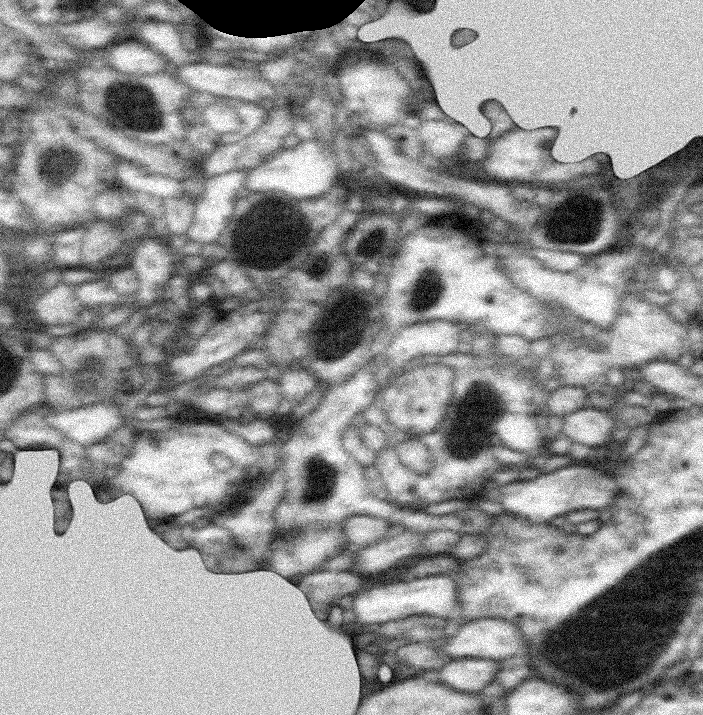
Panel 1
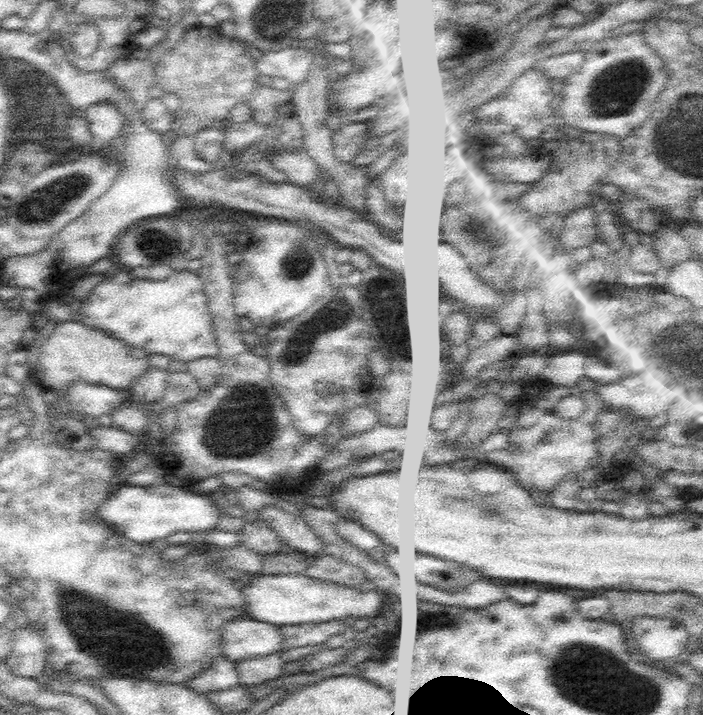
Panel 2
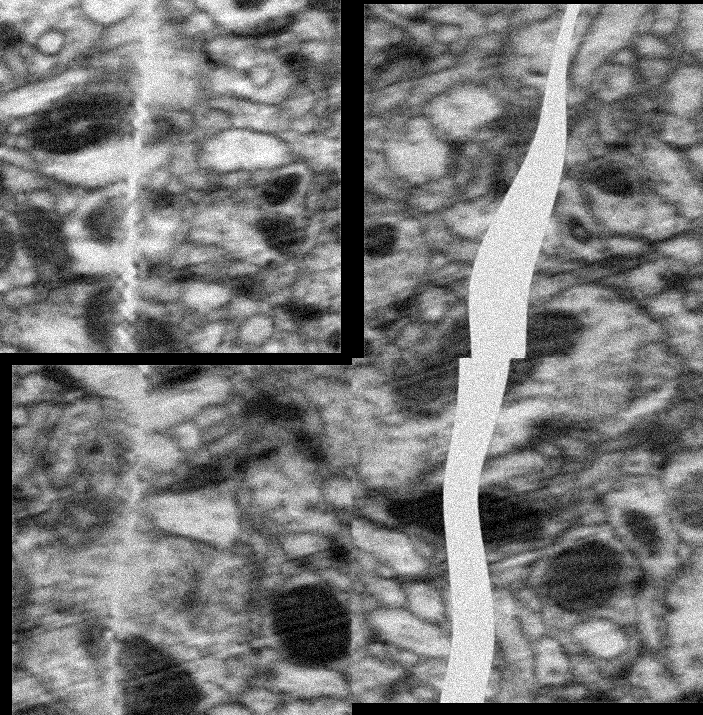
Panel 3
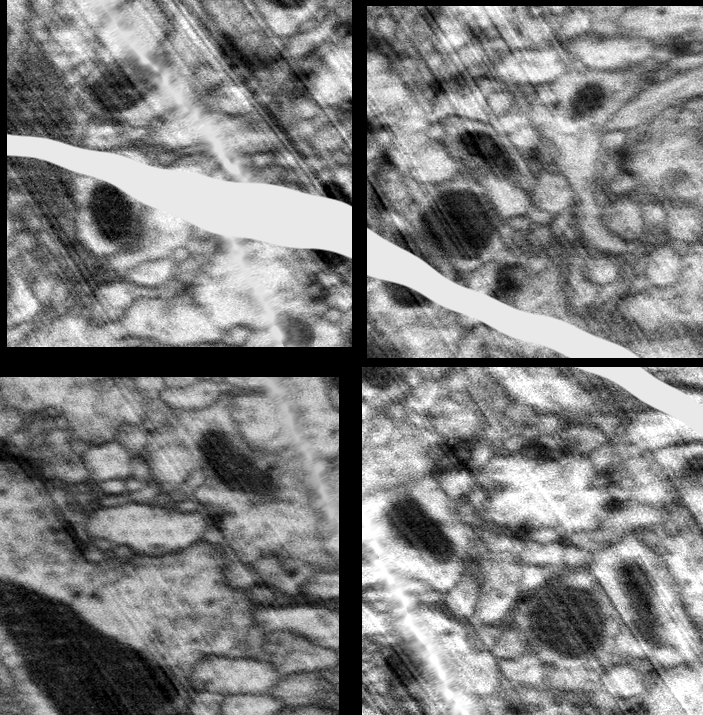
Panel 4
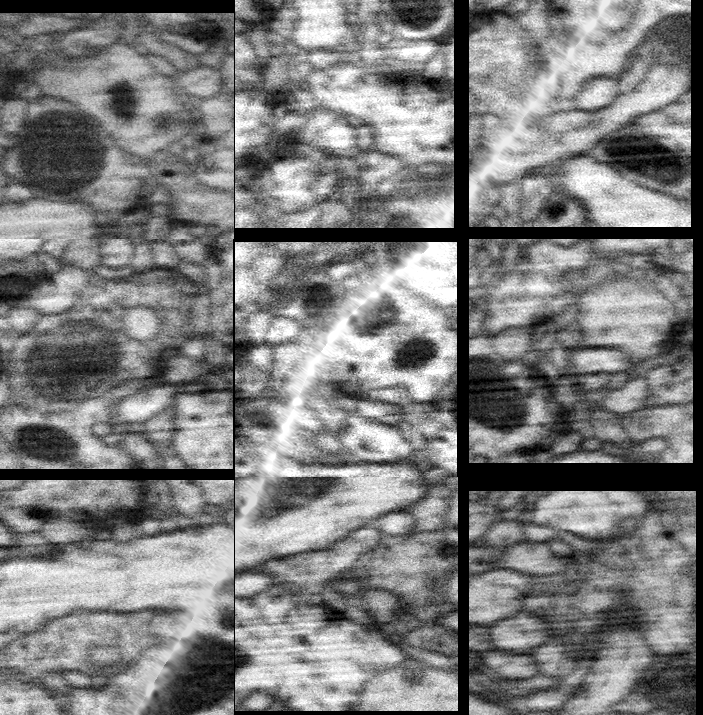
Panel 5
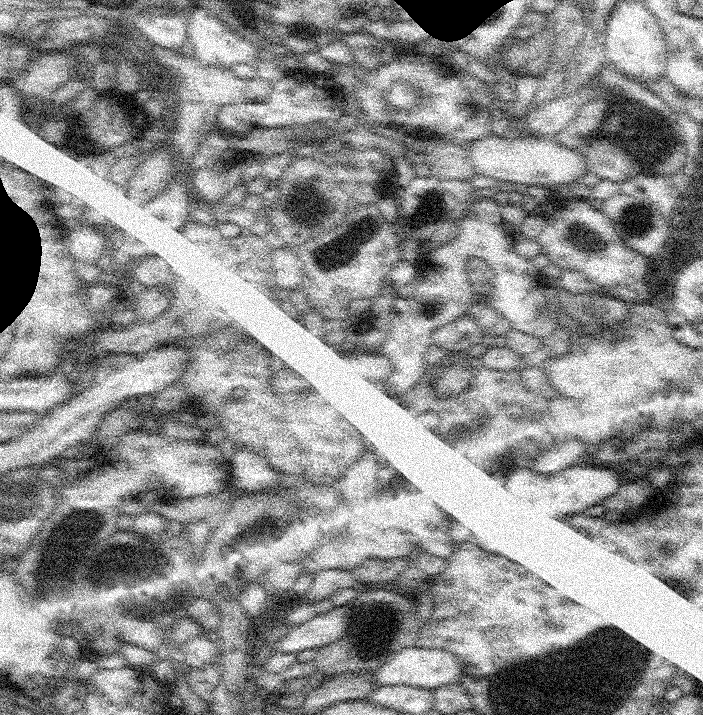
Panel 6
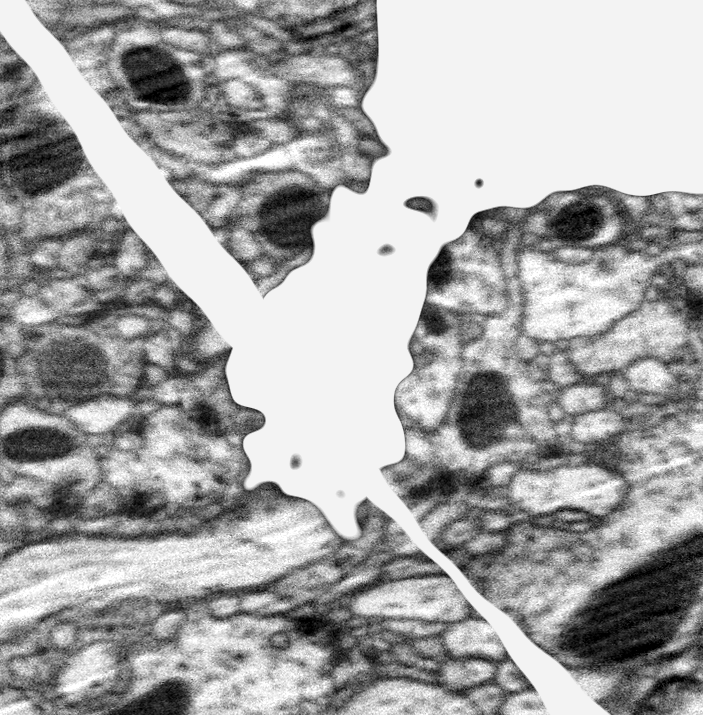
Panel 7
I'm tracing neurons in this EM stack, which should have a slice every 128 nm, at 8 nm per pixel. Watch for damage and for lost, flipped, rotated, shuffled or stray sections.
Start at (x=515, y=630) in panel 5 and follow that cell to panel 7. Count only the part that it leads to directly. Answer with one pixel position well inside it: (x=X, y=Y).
(x=475, y=638)

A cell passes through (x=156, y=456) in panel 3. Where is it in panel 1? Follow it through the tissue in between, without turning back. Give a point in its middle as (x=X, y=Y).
(x=592, y=427)

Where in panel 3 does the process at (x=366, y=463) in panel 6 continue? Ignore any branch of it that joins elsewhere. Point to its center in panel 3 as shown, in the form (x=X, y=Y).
(x=344, y=495)

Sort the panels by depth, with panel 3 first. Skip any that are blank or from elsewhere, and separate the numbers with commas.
3, 6, 4, 1, 7, 2, 5

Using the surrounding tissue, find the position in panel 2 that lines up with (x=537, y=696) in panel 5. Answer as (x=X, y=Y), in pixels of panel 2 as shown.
(x=211, y=700)

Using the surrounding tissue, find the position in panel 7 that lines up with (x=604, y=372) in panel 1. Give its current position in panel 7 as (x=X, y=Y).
(x=604, y=375)

